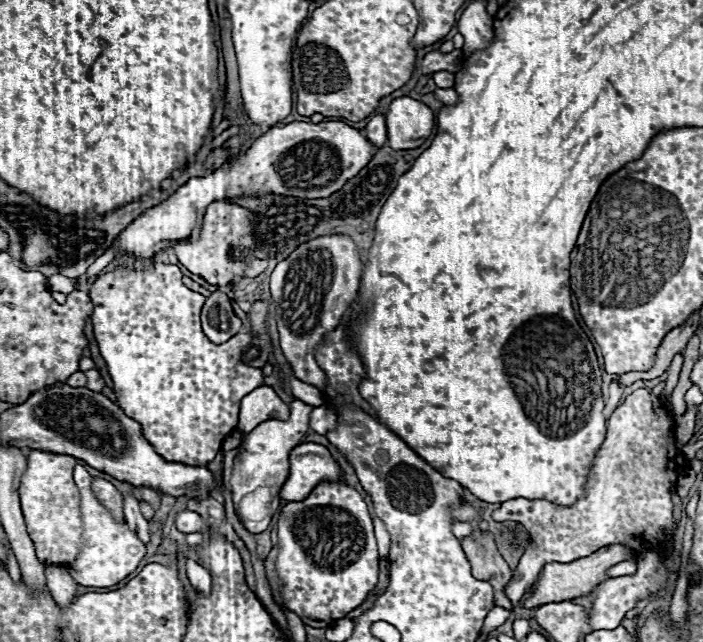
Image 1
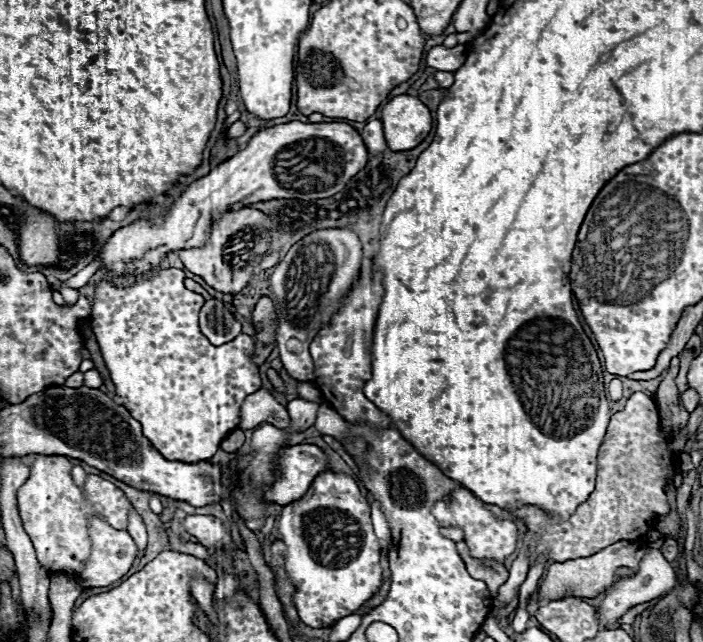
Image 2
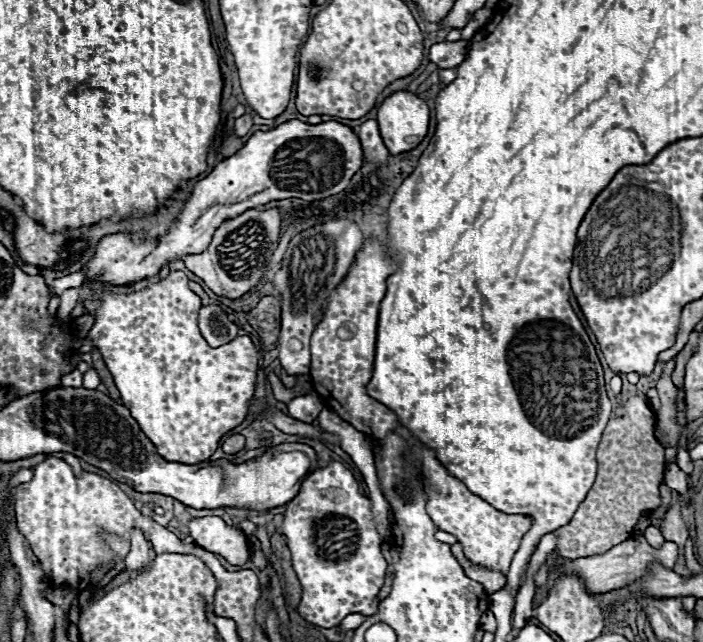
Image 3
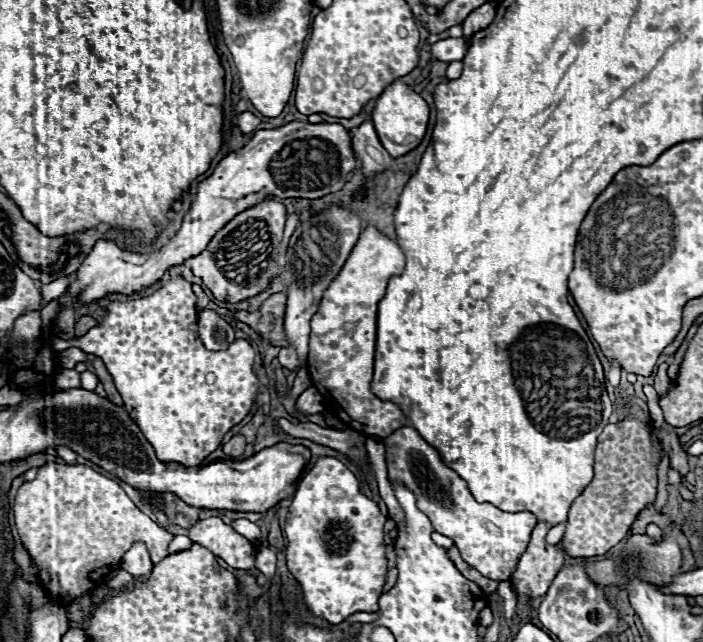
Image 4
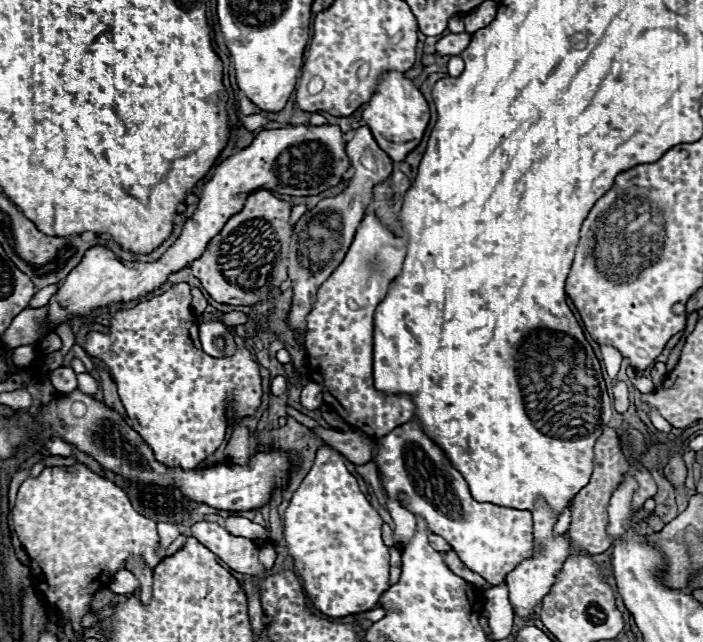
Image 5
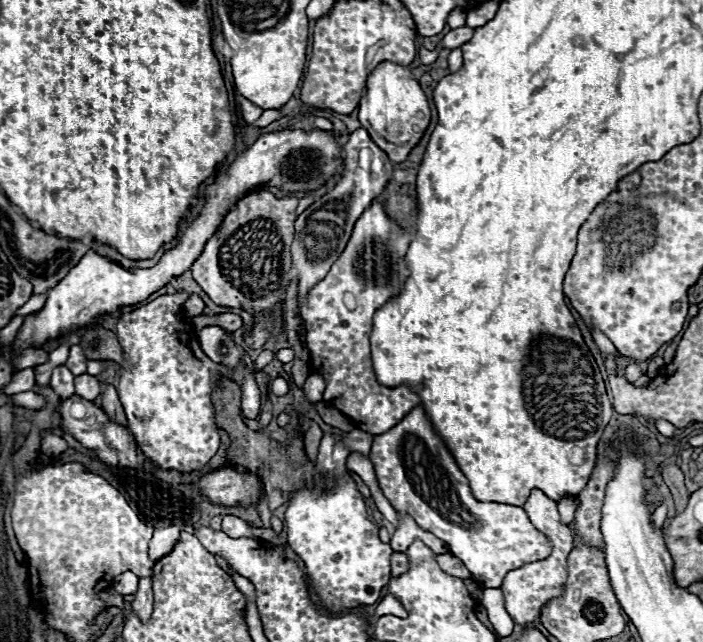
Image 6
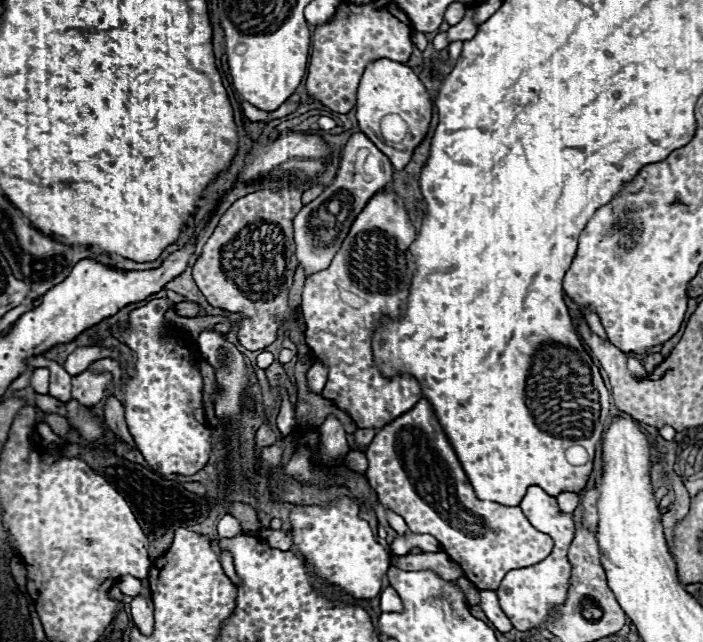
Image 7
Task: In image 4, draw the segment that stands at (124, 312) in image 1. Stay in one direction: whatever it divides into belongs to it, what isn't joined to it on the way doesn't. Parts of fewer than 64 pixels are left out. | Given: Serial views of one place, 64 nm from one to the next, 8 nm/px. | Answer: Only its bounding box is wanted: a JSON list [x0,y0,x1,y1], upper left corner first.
[54,278,258,466]

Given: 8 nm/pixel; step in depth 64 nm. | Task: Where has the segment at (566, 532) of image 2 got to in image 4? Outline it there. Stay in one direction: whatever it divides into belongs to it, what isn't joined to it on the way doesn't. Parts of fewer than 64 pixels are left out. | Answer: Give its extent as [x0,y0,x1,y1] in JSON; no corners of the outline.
[562,406,658,558]

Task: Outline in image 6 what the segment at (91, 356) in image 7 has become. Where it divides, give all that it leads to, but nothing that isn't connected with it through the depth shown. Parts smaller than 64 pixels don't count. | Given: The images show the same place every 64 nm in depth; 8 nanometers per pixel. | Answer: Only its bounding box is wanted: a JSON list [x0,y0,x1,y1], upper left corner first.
[64,346,88,376]

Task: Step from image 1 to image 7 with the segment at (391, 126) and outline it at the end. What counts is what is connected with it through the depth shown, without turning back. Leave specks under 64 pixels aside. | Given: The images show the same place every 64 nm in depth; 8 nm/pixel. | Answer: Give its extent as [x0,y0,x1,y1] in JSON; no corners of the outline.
[356,58,432,172]

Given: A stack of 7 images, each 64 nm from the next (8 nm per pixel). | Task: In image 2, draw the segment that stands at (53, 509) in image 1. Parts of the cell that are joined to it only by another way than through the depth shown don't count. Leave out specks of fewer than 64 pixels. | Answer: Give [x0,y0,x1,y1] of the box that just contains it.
[16,456,132,576]

